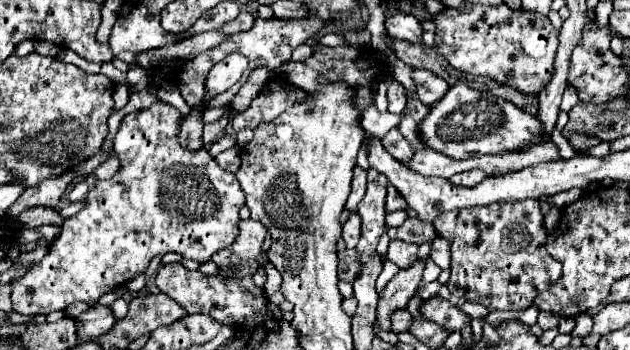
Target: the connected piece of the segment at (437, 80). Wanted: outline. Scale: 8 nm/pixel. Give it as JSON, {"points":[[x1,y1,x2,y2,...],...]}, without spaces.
{"points":[[414,69,412,77,416,77,418,81,418,99,428,107,438,103,450,89,450,85,442,77,424,69]]}

